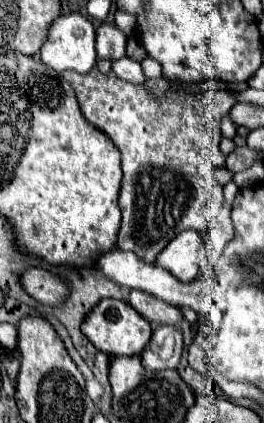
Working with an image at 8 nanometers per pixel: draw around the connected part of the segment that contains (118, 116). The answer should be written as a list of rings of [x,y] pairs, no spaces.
[[[94,68],[86,76],[76,72],[64,72],[64,78],[76,92],[82,116],[92,126],[102,130],[122,154],[122,172],[124,172],[122,190],[120,190],[122,224],[120,224],[116,248],[130,250],[138,258],[146,262],[154,262],[156,256],[166,248],[166,244],[170,244],[170,240],[178,236],[178,232],[196,230],[204,236],[208,228],[204,216],[204,208],[208,202],[206,190],[210,190],[210,182],[212,182],[206,170],[224,166],[224,156],[220,152],[220,140],[222,140],[220,124],[224,116],[230,112],[230,108],[234,106],[232,96],[222,90],[212,90],[204,98],[172,96],[164,102],[156,102],[144,92],[142,84],[124,82],[114,72],[102,74],[98,72],[98,68]]]

